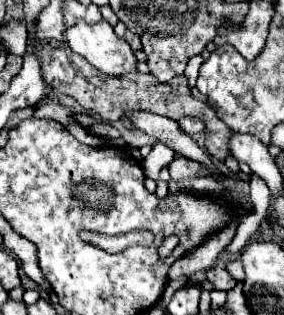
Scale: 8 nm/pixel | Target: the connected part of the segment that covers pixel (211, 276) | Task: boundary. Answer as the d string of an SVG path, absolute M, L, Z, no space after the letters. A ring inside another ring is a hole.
M217 264L205 272L205 280L213 284L215 290L231 290L235 286L235 278L225 270L225 264Z

